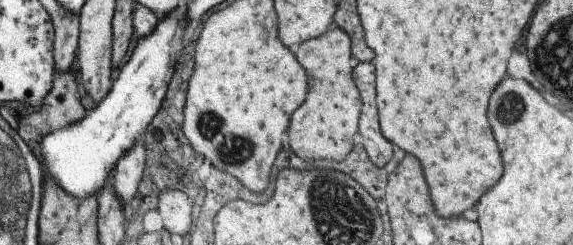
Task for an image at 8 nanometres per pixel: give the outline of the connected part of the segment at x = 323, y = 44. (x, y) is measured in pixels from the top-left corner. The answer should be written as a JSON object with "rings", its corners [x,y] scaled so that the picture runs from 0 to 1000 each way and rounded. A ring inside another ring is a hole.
{"rings":[[[574,118],[550,159],[539,159],[522,184],[515,233],[522,265],[532,282],[536,306],[536,396],[532,412],[511,453],[504,486],[504,600],[522,641],[543,641],[543,649],[595,649],[606,641],[614,604],[614,555],[625,539],[625,486],[630,445],[627,376],[616,339],[614,278],[609,257],[613,233],[611,159],[597,118]]]}

